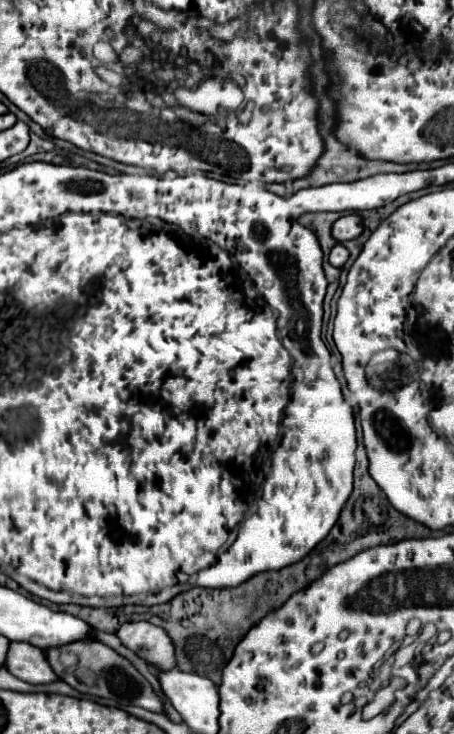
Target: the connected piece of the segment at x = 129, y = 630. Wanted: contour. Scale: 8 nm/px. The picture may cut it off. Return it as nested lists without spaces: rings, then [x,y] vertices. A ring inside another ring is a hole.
[[[128,622],[118,630],[118,638],[126,648],[134,650],[146,664],[154,668],[172,670],[176,666],[174,644],[170,636],[154,624]]]

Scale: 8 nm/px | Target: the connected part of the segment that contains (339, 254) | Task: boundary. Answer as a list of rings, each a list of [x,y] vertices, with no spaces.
[[[336,244],[330,252],[330,264],[334,268],[342,268],[342,264],[348,260],[348,250],[342,244]]]

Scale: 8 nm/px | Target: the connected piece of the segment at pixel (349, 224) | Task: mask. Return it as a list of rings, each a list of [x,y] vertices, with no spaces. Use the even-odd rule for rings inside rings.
[[[348,214],[348,216],[342,216],[338,222],[334,222],[332,226],[332,234],[338,242],[346,242],[346,240],[354,240],[362,234],[364,230],[364,224],[362,224],[362,218],[358,214]]]

